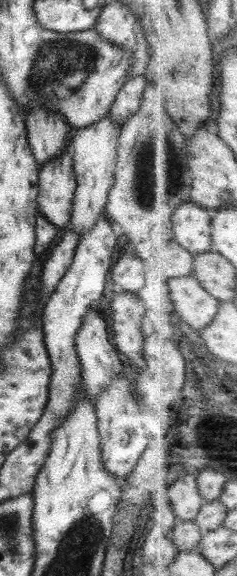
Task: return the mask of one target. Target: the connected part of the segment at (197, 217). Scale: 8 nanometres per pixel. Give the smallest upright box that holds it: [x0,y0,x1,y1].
[173,201,213,253]

